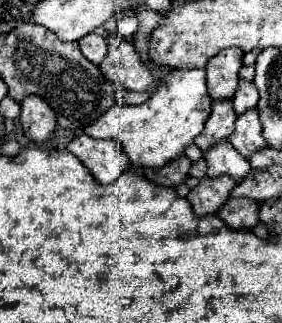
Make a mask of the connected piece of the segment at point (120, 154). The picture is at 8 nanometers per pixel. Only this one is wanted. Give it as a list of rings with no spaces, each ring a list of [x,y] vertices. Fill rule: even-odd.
[[[79,135],[67,145],[67,149],[79,161],[83,161],[83,165],[101,185],[113,183],[129,167],[129,159],[121,143],[117,143],[115,139],[99,141],[89,135]]]

